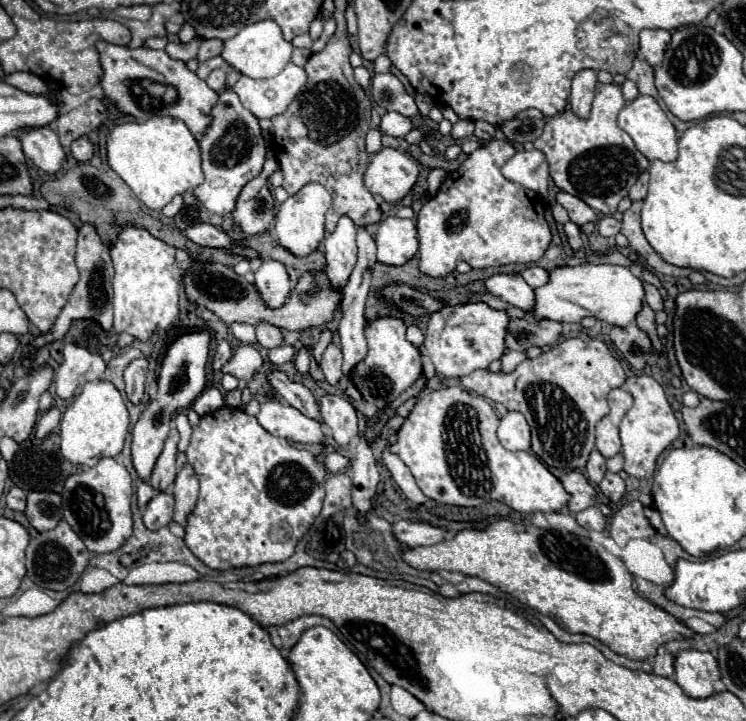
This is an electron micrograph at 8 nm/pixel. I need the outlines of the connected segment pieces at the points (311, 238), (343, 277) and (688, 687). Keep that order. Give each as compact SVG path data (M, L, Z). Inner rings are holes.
M306 183L296 195L290 195L276 213L276 241L298 257L310 255L324 239L324 215L332 203L332 195L320 183Z
M342 215L334 233L324 239L326 275L330 283L342 289L348 283L352 267L356 265L356 225L350 217Z
M680 651L674 659L674 679L688 697L704 699L714 693L714 681L720 679L716 657L708 651Z

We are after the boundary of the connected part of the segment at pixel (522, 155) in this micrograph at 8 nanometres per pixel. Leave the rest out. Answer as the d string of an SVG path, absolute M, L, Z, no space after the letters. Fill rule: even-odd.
M518 151L508 163L502 167L502 175L508 181L514 181L530 191L536 191L538 195L548 195L548 163L546 157L538 151Z

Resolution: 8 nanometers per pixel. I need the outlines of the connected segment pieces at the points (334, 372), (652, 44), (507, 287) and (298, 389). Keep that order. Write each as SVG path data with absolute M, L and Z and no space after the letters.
M330 343L328 349L324 351L322 361L320 361L320 369L322 369L322 373L330 385L340 383L340 377L342 377L340 367L342 367L342 351Z
M644 29L644 31L640 31L640 51L644 53L646 61L652 67L662 63L668 43L670 43L670 31L664 31L664 29Z
M506 273L506 275L494 275L486 281L486 287L492 295L500 297L502 301L520 307L524 311L530 311L534 307L534 289L520 277L514 273Z
M278 369L270 371L266 377L268 377L268 385L270 385L284 401L288 401L292 407L296 407L296 409L302 411L304 415L322 421L322 419L320 419L320 413L318 413L318 403L316 403L316 399L314 399L314 395L312 395L310 389L306 389L306 387L300 385L300 383L290 381L290 379L286 377L286 373L282 373L282 371L278 371Z

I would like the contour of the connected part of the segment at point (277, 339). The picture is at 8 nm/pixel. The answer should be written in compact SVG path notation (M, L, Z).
M260 323L256 325L256 337L258 337L258 343L264 347L264 349L274 349L274 347L280 347L282 345L282 331L274 325L268 325L268 323Z

